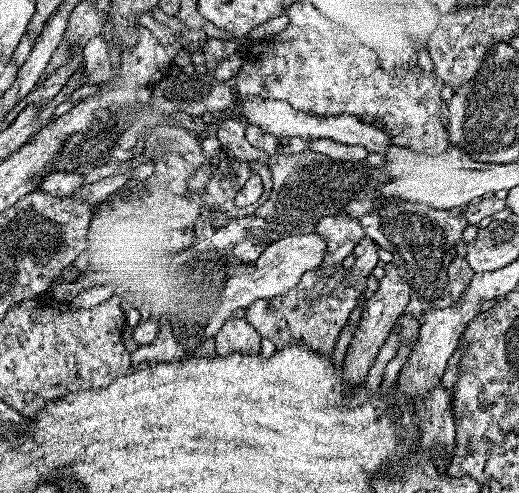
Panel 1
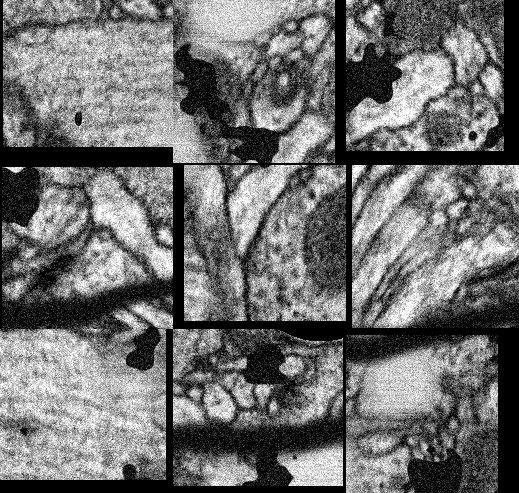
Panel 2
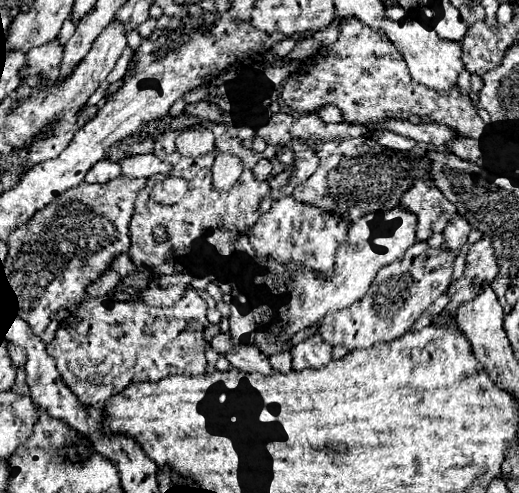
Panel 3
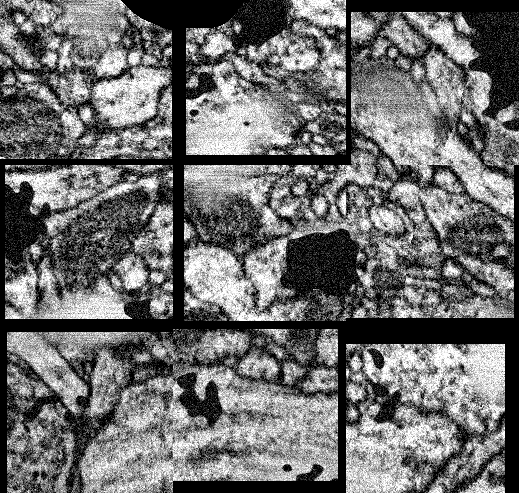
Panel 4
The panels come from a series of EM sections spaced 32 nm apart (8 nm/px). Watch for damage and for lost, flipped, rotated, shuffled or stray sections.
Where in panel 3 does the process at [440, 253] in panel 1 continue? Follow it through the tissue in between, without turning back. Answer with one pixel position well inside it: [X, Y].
[503, 206]

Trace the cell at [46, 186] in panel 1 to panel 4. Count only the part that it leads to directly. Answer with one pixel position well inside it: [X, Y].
[445, 178]

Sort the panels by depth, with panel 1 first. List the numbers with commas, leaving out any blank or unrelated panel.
1, 2, 3, 4

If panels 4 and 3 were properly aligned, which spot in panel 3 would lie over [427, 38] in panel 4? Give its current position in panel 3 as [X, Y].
[122, 5]

